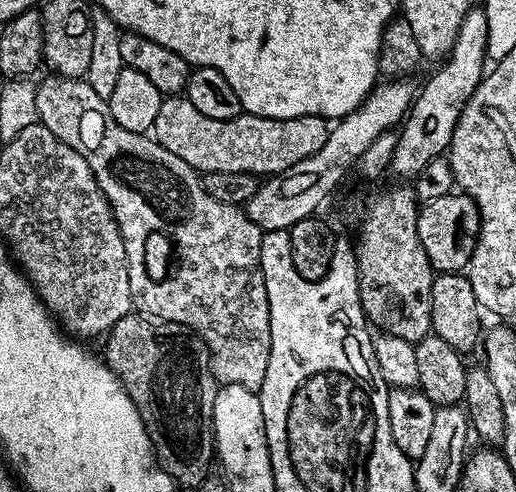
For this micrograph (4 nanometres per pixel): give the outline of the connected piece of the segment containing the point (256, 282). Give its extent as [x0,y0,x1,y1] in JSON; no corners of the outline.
[36,73,272,393]

